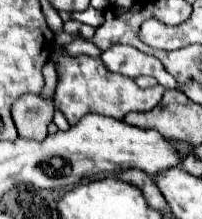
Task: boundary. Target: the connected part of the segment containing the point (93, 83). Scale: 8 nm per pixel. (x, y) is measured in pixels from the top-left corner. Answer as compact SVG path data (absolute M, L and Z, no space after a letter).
M56 47L56 51L52 53L52 61L60 77L60 83L56 85L56 93L54 93L54 105L66 115L70 125L76 125L88 113L122 119L130 111L150 111L162 99L162 93L164 93L162 85L156 85L152 89L140 89L130 77L108 71L102 59L88 57L88 55L68 57L68 55L62 55L60 49L62 47Z

